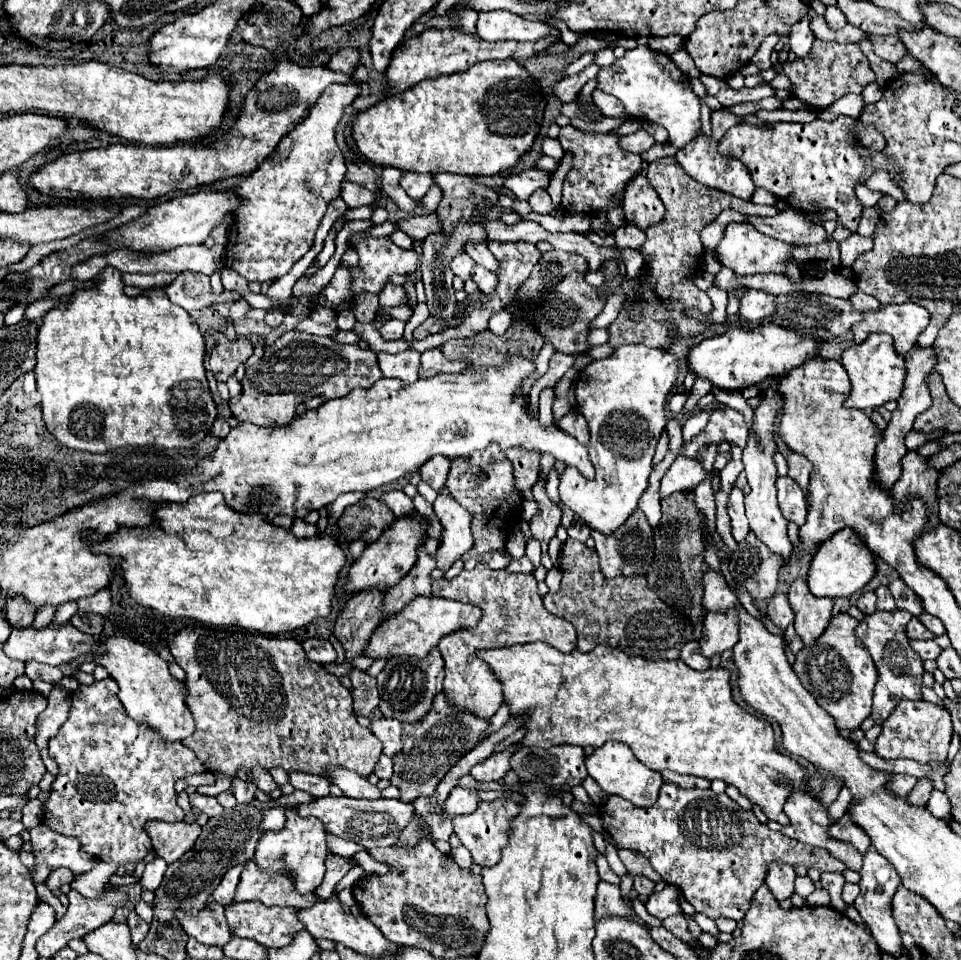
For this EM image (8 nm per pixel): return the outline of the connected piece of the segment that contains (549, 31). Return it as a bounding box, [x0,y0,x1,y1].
[476,10,560,42]

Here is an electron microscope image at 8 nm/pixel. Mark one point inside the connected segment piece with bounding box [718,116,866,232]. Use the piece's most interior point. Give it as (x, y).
(812, 167)

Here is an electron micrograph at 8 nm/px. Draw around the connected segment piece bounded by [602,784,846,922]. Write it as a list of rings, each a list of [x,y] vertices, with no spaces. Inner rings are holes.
[[[662,784],[660,796],[654,806],[638,808],[620,796],[608,796],[606,804],[602,804],[602,810],[604,810],[604,828],[614,840],[616,848],[628,848],[648,856],[652,868],[662,876],[662,880],[666,880],[668,884],[676,884],[682,890],[684,898],[694,906],[694,910],[706,914],[712,920],[720,916],[732,918],[736,922],[742,920],[750,908],[756,888],[764,884],[764,878],[772,862],[784,862],[794,868],[796,866],[816,868],[820,872],[846,870],[844,864],[828,856],[824,848],[812,848],[808,844],[800,844],[798,840],[788,840],[788,836],[784,836],[782,832],[774,832],[766,824],[762,824],[752,810],[742,810],[732,798],[728,798],[726,794],[716,794],[710,788],[682,790],[676,784]]]

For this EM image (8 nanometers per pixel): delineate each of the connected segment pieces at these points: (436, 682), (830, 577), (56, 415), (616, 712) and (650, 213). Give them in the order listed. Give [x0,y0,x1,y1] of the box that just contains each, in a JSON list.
[[376,648,444,722],[808,528,876,598],[36,266,216,454],[480,642,808,824],[622,174,664,230]]

